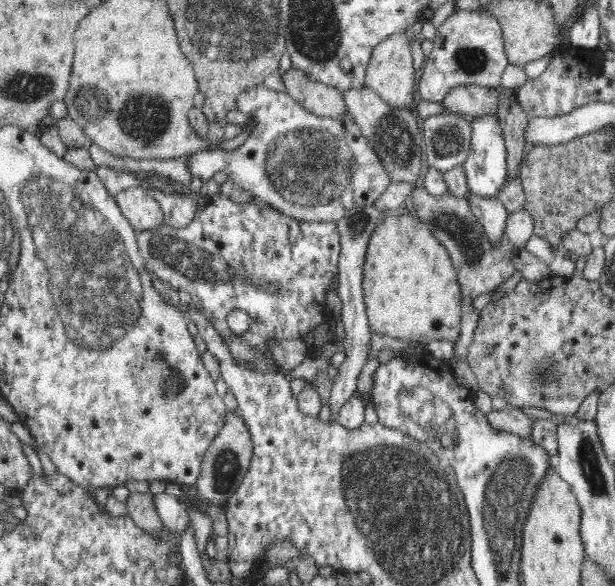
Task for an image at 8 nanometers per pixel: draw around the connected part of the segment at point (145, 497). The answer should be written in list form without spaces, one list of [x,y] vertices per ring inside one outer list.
[[[150,491],[130,492],[126,503],[128,514],[140,529],[146,529],[148,533],[157,533],[165,527],[160,519],[160,514],[154,506],[154,495]]]

